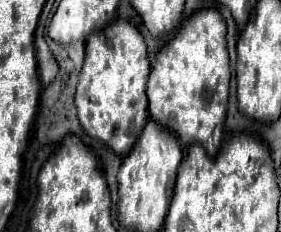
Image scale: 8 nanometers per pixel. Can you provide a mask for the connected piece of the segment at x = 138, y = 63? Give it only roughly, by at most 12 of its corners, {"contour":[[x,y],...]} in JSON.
{"contour":[[131,24],[87,38],[79,122],[119,156],[149,120]]}

